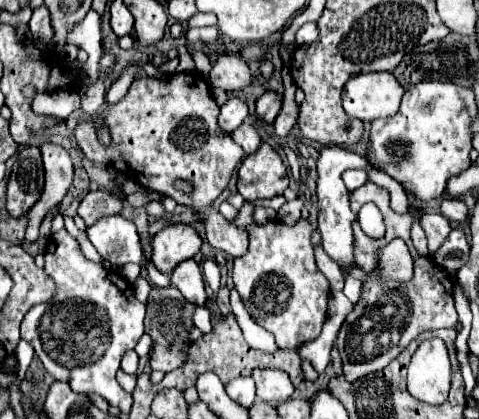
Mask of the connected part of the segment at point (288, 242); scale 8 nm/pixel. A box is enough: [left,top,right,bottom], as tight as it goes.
[234,220,328,348]

